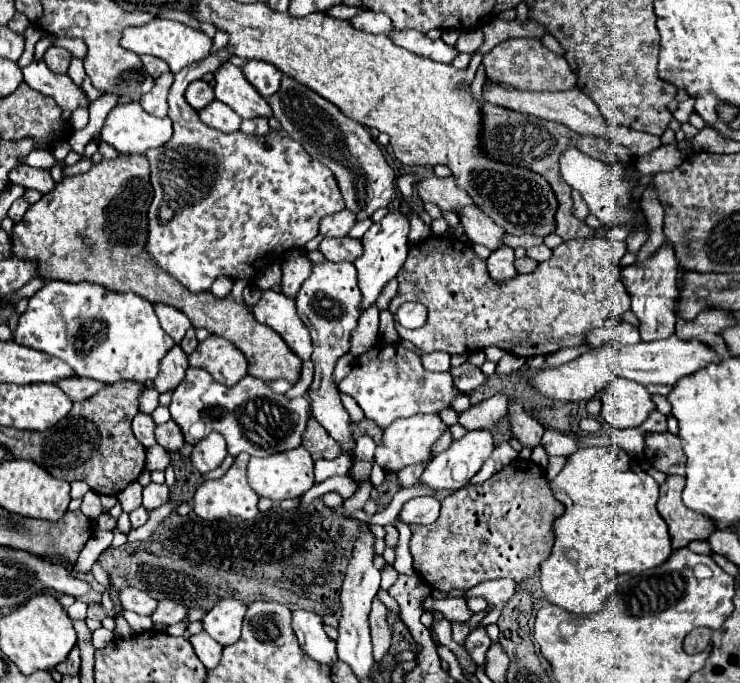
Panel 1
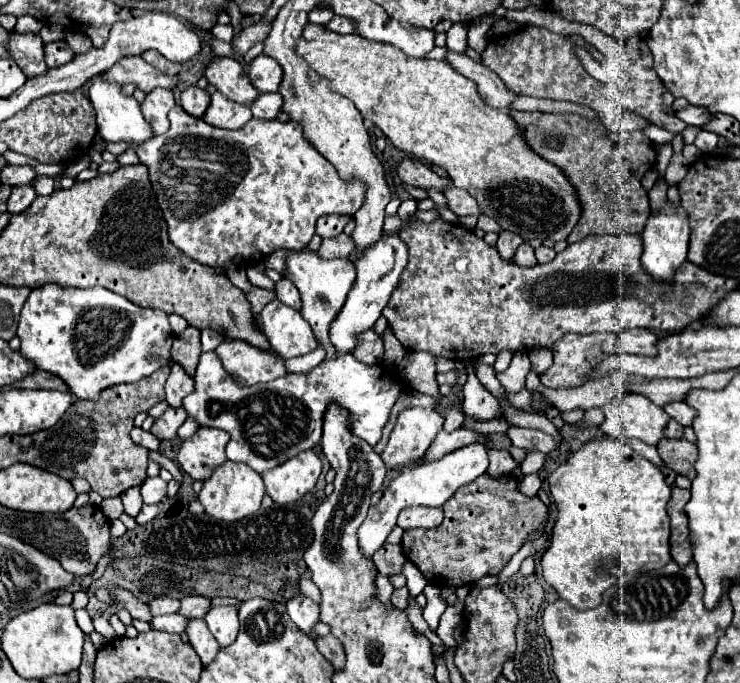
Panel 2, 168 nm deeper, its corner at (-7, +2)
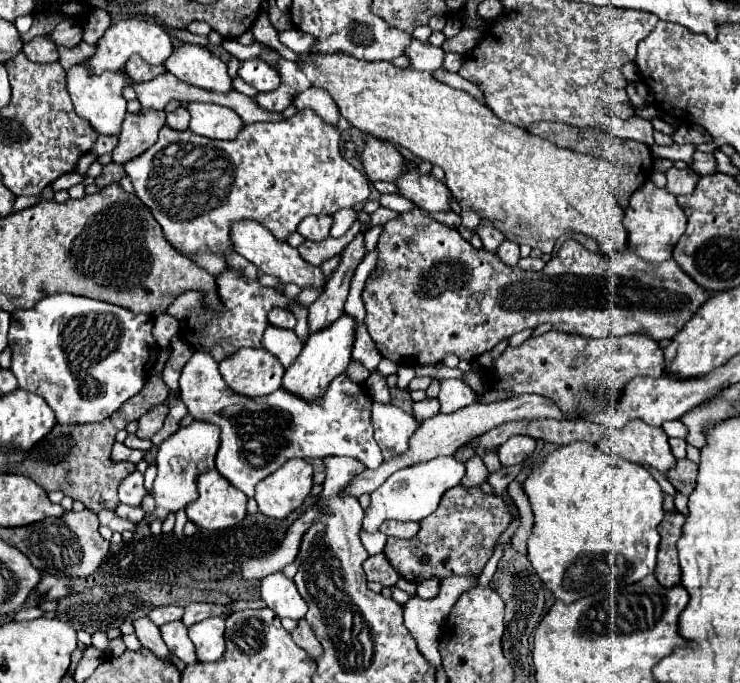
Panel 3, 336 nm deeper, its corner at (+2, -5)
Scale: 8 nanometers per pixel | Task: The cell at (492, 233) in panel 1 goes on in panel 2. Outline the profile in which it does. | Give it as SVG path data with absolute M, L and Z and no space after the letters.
M453 184L443 188L443 196L447 198L447 208L449 208L455 216L467 216L467 214L479 216L479 214L481 214L481 212L479 212L479 206L477 206L477 202L475 202L475 198L473 198L469 192L455 188Z

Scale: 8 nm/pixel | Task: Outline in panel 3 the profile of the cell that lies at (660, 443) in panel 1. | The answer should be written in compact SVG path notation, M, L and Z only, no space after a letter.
M686 457L684 459L676 459L676 467L672 467L672 471L668 471L666 477L676 487L676 491L680 491L684 495L690 495L694 491L694 485L696 485L698 465L692 463Z

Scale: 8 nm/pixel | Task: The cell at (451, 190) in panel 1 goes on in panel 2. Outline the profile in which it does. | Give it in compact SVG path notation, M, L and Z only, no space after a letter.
M405 156L399 164L397 164L397 174L405 184L411 186L421 186L423 190L429 190L431 186L435 186L437 190L443 190L445 184L449 184L449 178L441 178L437 176L429 164L417 160L417 158L409 158Z

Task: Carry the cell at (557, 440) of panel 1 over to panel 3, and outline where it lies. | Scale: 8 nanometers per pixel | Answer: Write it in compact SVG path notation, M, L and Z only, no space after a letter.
M514 435L512 439L508 439L498 447L498 455L502 465L508 467L528 459L534 453L534 449L536 449L536 441L532 441L528 435Z

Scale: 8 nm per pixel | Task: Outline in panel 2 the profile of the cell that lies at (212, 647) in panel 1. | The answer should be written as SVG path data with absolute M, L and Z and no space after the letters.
M189 620L185 626L185 634L189 636L189 644L193 646L193 650L197 652L197 656L201 658L203 664L209 664L209 660L213 660L217 656L219 644L217 644L217 640L213 640L213 636L203 620Z

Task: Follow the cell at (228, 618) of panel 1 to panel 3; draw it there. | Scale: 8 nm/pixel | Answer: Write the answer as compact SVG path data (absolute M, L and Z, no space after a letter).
M208 617L188 629L198 661L218 661L224 653L224 617Z

